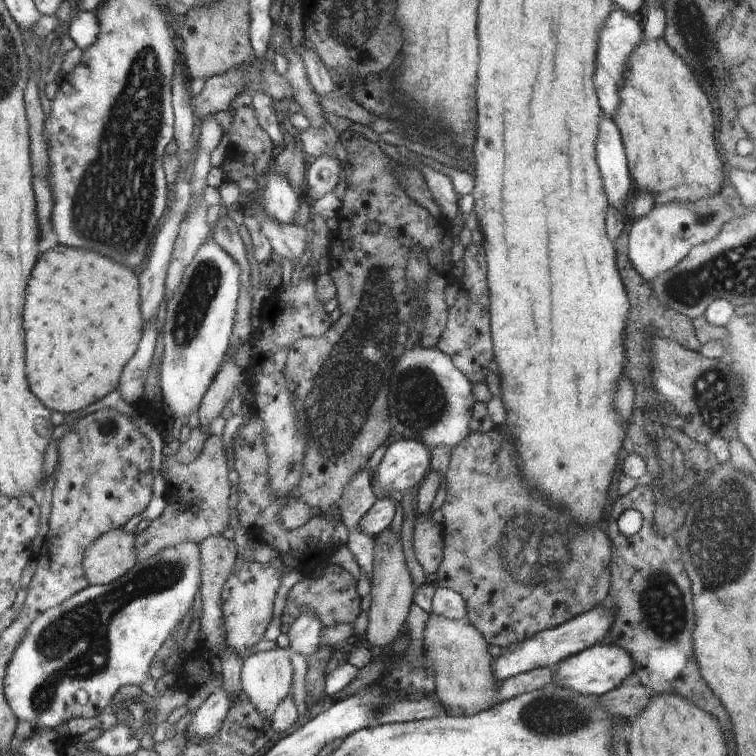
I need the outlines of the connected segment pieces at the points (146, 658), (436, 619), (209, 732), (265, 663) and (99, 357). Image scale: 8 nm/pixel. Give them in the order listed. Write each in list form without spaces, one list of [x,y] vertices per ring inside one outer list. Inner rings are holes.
[[[180,542],[160,550],[146,562],[137,562],[118,580],[107,585],[89,585],[60,606],[41,612],[25,631],[25,638],[13,653],[5,676],[6,700],[9,700],[10,710],[17,720],[38,723],[38,728],[54,731],[72,718],[92,718],[109,711],[114,705],[112,700],[116,699],[114,694],[118,694],[122,686],[142,686],[148,680],[152,658],[192,608],[200,590],[200,560],[198,543]],[[80,688],[88,693],[88,702],[84,705],[76,701],[76,692]]]
[[[431,612],[424,630],[423,646],[426,656],[430,656],[430,668],[434,668],[436,697],[448,716],[474,716],[496,704],[494,700],[502,682],[494,676],[494,658],[488,651],[486,640],[470,624],[468,617],[448,620]]]
[[[218,688],[218,692],[210,694],[194,712],[192,720],[186,726],[186,732],[190,734],[187,738],[206,740],[218,734],[231,705],[232,696],[224,688]]]
[[[277,647],[275,650],[259,651],[243,658],[240,674],[241,690],[246,692],[246,696],[254,704],[254,708],[266,720],[272,720],[278,704],[290,694],[293,674],[293,654],[295,652],[289,648]]]
[[[61,244],[48,249],[36,262],[24,308],[26,372],[32,392],[46,408],[70,414],[118,389],[124,367],[143,335],[138,278],[132,268],[108,256]],[[56,344],[60,372],[56,370]]]

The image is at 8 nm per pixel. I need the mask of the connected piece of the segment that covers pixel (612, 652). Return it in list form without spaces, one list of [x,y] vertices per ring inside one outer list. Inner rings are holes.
[[[595,644],[590,648],[586,648],[575,654],[568,656],[554,666],[554,682],[555,686],[560,688],[568,688],[572,692],[578,692],[582,696],[594,695],[602,696],[609,690],[618,688],[620,684],[634,679],[635,663],[630,656],[630,652],[626,652],[624,648],[612,644]]]

